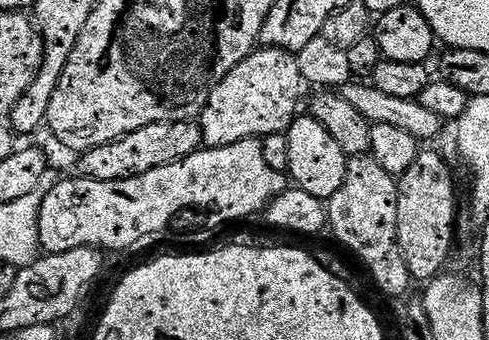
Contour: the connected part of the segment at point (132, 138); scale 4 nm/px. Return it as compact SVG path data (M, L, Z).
M184 119L174 123L143 125L143 129L135 129L135 133L127 133L127 137L119 141L99 145L99 149L84 152L80 156L80 174L86 179L123 181L127 177L139 177L143 173L151 173L151 169L159 169L163 165L171 165L175 161L191 157L202 150L202 147L200 122Z

